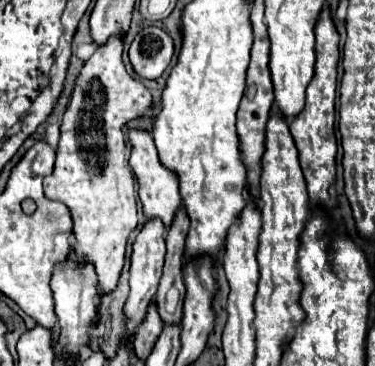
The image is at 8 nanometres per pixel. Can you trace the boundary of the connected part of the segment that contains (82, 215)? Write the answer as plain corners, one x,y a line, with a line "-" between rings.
111,37
83,65
63,115
55,171
43,181
45,195
63,201
73,215
73,259
95,267
99,299
115,291
127,239
137,227
135,175
125,157
125,125
153,109
149,89
125,71
121,51
121,37

